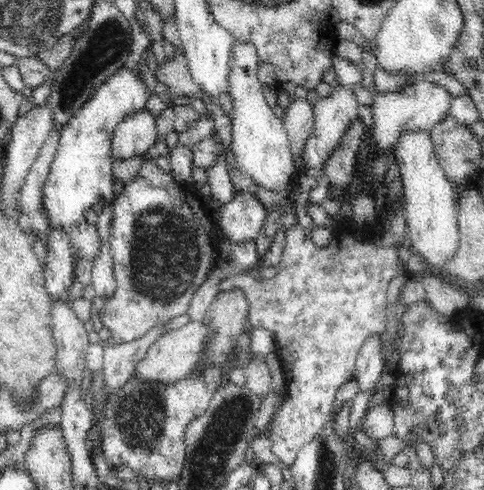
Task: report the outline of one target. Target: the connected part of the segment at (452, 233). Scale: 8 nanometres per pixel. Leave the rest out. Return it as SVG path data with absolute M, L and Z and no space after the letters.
M416 129L416 131L402 131L398 143L390 149L395 155L395 161L400 169L400 179L402 183L402 198L405 204L405 216L407 231L407 243L412 254L421 255L436 269L444 270L444 265L454 259L459 245L459 227L458 227L458 206L457 195L458 186L450 182L444 174L444 170L438 163L435 149L431 140L431 130Z

